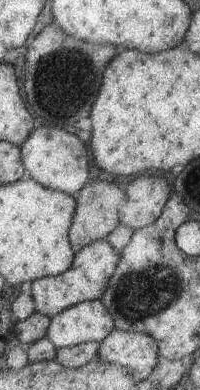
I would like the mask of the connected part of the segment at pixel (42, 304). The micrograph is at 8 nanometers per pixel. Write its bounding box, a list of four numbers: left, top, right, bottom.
[30,239,119,318]

